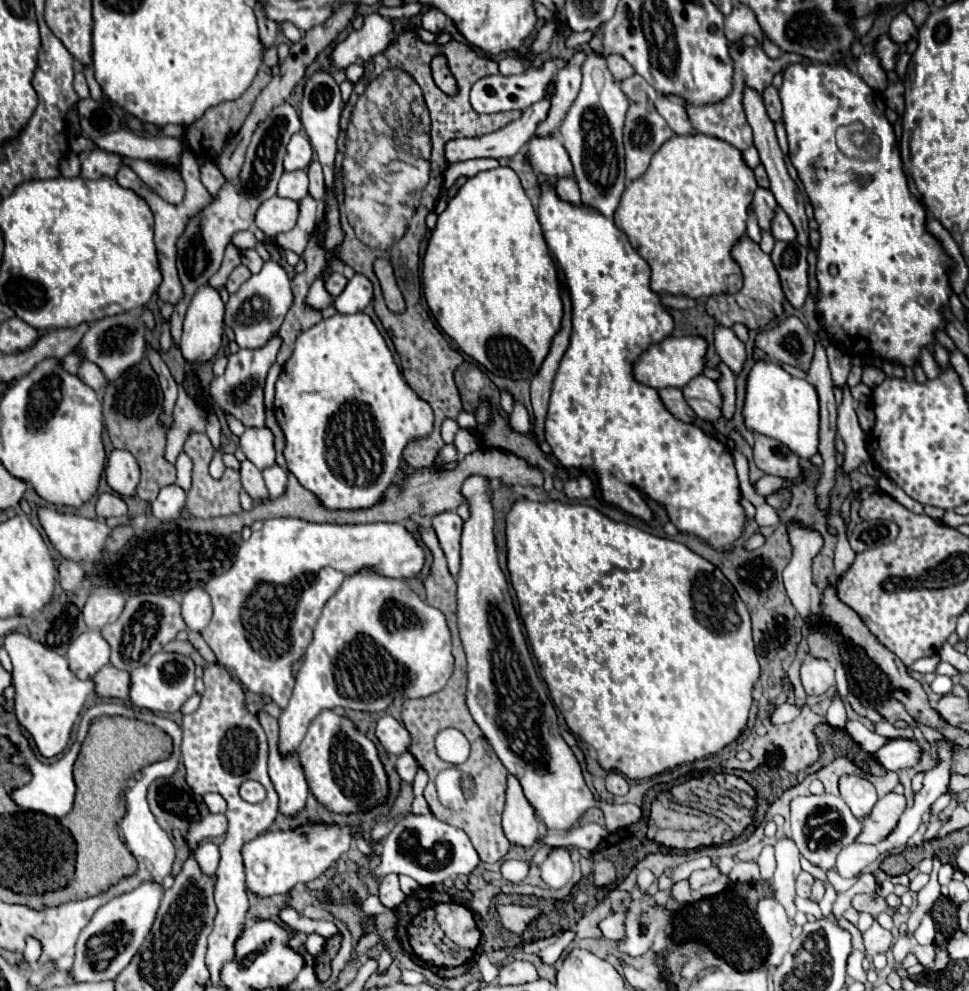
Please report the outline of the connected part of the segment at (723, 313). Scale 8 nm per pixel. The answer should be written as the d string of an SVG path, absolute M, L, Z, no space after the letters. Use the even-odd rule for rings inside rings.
M744 235L736 241L736 245L732 247L732 259L742 269L744 285L734 295L712 295L712 297L708 297L706 299L706 311L724 327L732 327L734 323L744 323L744 325L748 325L748 329L758 329L758 327L762 329L770 319L782 315L784 293L780 287L778 273L770 261L770 255L766 255L758 243L752 243L752 239L748 239L748 235Z

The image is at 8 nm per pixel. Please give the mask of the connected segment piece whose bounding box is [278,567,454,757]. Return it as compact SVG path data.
M364 567L364 571L358 571L356 575L348 575L348 579L344 579L340 589L328 599L322 609L322 615L314 629L314 639L306 651L302 673L298 671L290 703L278 717L280 757L296 755L310 721L322 709L346 707L356 711L386 711L394 697L418 699L440 691L450 679L454 667L450 649L450 631L444 615L422 601L414 591L410 591L402 579L376 575L376 571L370 567Z

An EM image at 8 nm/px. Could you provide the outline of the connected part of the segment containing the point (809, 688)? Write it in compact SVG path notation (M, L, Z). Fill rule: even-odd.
M808 655L800 665L800 681L806 695L822 695L834 685L834 667L824 659Z

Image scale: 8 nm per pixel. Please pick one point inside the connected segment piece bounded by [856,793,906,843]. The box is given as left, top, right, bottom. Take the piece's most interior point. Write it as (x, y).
(882, 819)

